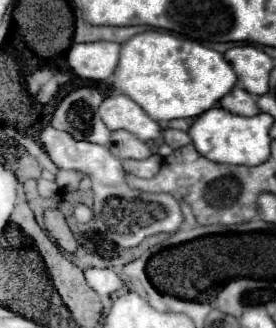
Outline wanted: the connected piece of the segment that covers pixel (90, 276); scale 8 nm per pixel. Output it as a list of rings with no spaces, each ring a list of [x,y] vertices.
[[[89,269],[85,271],[85,279],[99,295],[111,295],[123,287],[121,277],[113,269]]]

